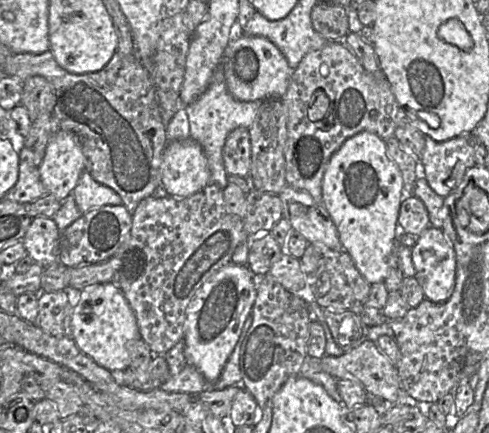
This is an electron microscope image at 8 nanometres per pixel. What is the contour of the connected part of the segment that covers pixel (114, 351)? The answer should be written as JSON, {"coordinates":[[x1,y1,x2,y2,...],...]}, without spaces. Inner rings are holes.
{"coordinates":[[112,283,89,285,71,299,71,305,72,338,77,347,109,371,129,368,126,343,141,337,135,314,121,290]]}

